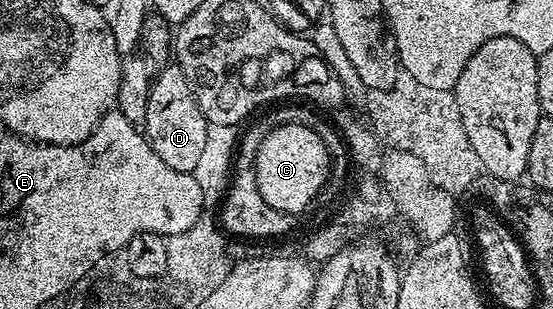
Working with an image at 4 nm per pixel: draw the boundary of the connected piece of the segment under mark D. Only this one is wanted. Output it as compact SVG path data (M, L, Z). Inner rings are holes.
M176 65L162 66L162 71L152 76L147 97L146 121L143 134L155 153L163 157L166 165L176 171L194 171L202 164L202 152L206 148L209 122L199 109L199 101L187 81L187 73Z

